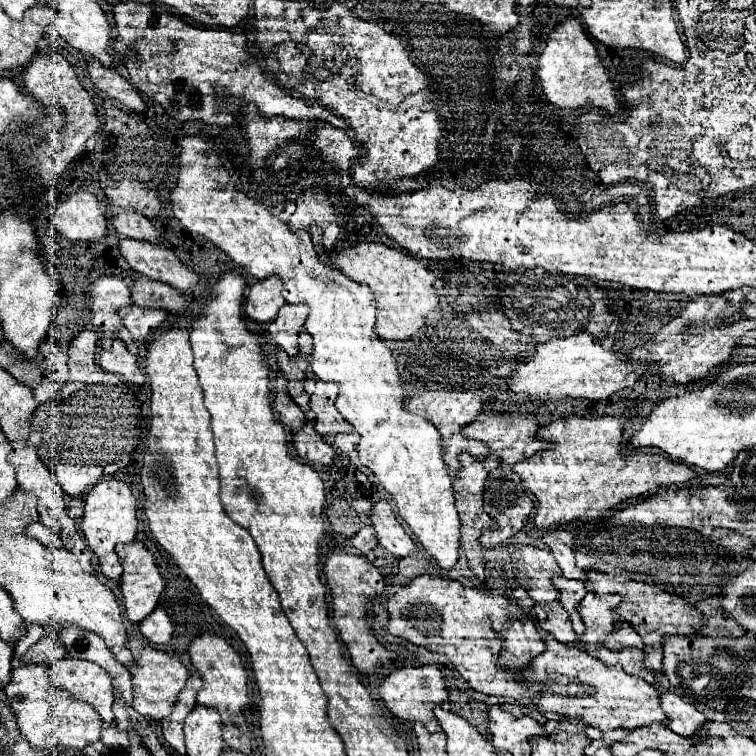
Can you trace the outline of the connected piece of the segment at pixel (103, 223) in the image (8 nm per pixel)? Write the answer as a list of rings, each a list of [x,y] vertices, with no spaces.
[[[89,192],[69,196],[57,210],[53,211],[53,218],[49,218],[49,222],[53,222],[54,229],[60,234],[67,234],[69,240],[101,240],[107,236],[107,220],[101,212],[101,204]]]

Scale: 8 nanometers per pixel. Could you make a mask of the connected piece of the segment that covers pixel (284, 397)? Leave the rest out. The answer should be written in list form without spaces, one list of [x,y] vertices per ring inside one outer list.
[[[287,392],[285,394],[275,394],[275,396],[277,398],[273,400],[273,408],[279,414],[279,420],[285,426],[289,426],[291,430],[299,430],[307,420],[305,412],[291,400],[291,396]]]

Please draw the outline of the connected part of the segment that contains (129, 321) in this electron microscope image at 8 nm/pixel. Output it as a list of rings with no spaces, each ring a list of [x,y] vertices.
[[[131,304],[131,306],[121,308],[119,316],[123,318],[123,324],[131,332],[131,336],[139,340],[143,336],[149,336],[167,318],[167,312],[155,310],[155,308],[139,308]]]

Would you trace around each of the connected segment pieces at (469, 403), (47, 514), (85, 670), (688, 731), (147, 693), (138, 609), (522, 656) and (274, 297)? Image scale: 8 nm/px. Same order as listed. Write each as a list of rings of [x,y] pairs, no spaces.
[[[421,392],[421,394],[411,394],[407,400],[405,400],[405,408],[413,414],[419,414],[423,416],[425,420],[429,420],[443,436],[443,442],[445,442],[445,464],[459,472],[461,470],[461,464],[459,464],[459,454],[461,452],[467,452],[469,444],[473,448],[473,440],[465,438],[463,436],[463,426],[467,426],[469,422],[477,420],[485,410],[483,410],[483,402],[481,402],[483,394],[471,394],[471,392]]]
[[[29,448],[29,474],[19,474],[15,468],[17,486],[21,484],[23,490],[33,492],[39,500],[39,514],[41,520],[55,528],[55,530],[67,530],[69,534],[77,534],[75,520],[69,518],[65,508],[65,492],[61,484],[55,478],[55,472],[47,468],[47,464],[37,456],[35,448]]]
[[[63,658],[57,662],[57,676],[53,666],[51,682],[57,688],[69,690],[75,698],[83,702],[91,702],[103,722],[113,720],[113,712],[111,712],[113,684],[109,680],[109,674],[105,674],[101,666],[87,660]]]
[[[661,694],[661,708],[669,720],[669,728],[681,736],[693,736],[707,720],[691,702],[677,694]]]
[[[129,640],[127,642],[129,650],[133,652],[135,656],[135,662],[137,662],[137,668],[131,670],[131,678],[133,678],[133,708],[143,714],[145,718],[151,718],[151,720],[163,720],[171,714],[175,702],[177,702],[177,696],[179,692],[185,688],[187,680],[189,680],[189,670],[181,664],[179,658],[163,652],[163,650],[157,650],[157,648],[151,648],[149,644],[141,642],[141,640]]]
[[[133,540],[129,544],[119,544],[117,554],[123,560],[123,574],[121,574],[121,594],[125,600],[125,614],[131,622],[141,622],[157,608],[157,600],[165,588],[165,582],[159,574],[159,566],[155,564],[153,554],[145,548],[141,540]]]
[[[513,622],[511,630],[505,632],[505,650],[501,652],[501,666],[515,662],[515,668],[523,668],[531,662],[533,654],[543,650],[543,636],[537,634],[535,626]]]
[[[269,276],[265,280],[255,282],[245,300],[247,316],[255,322],[273,322],[279,308],[285,304],[281,290],[283,282],[277,276]]]

